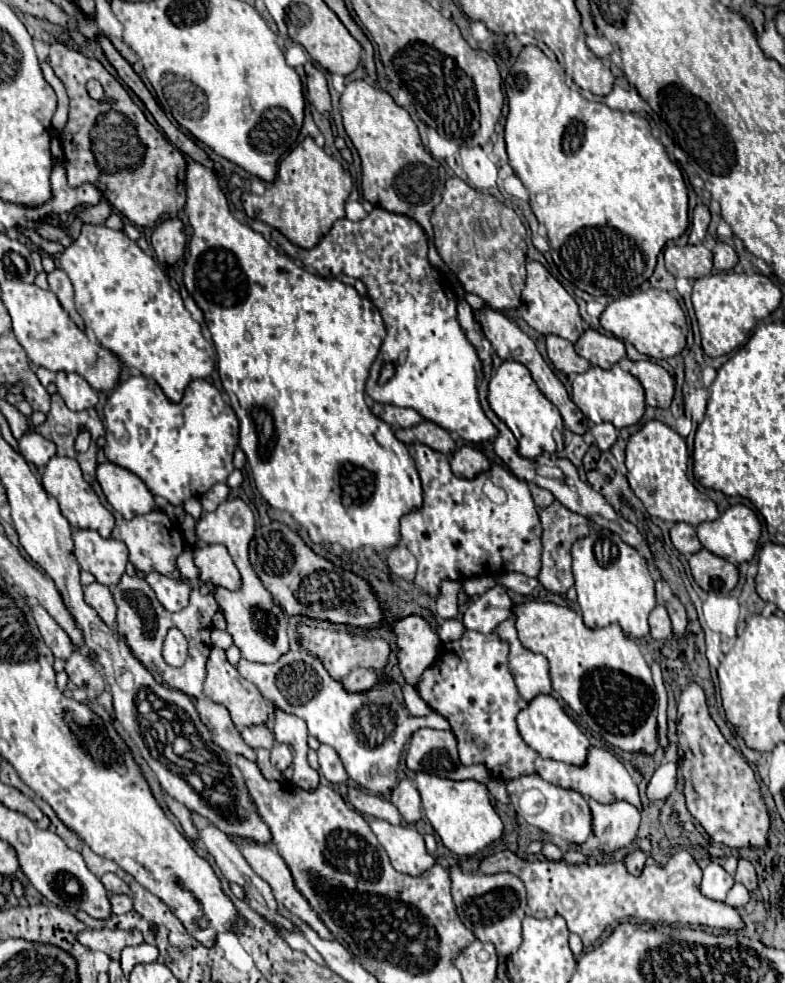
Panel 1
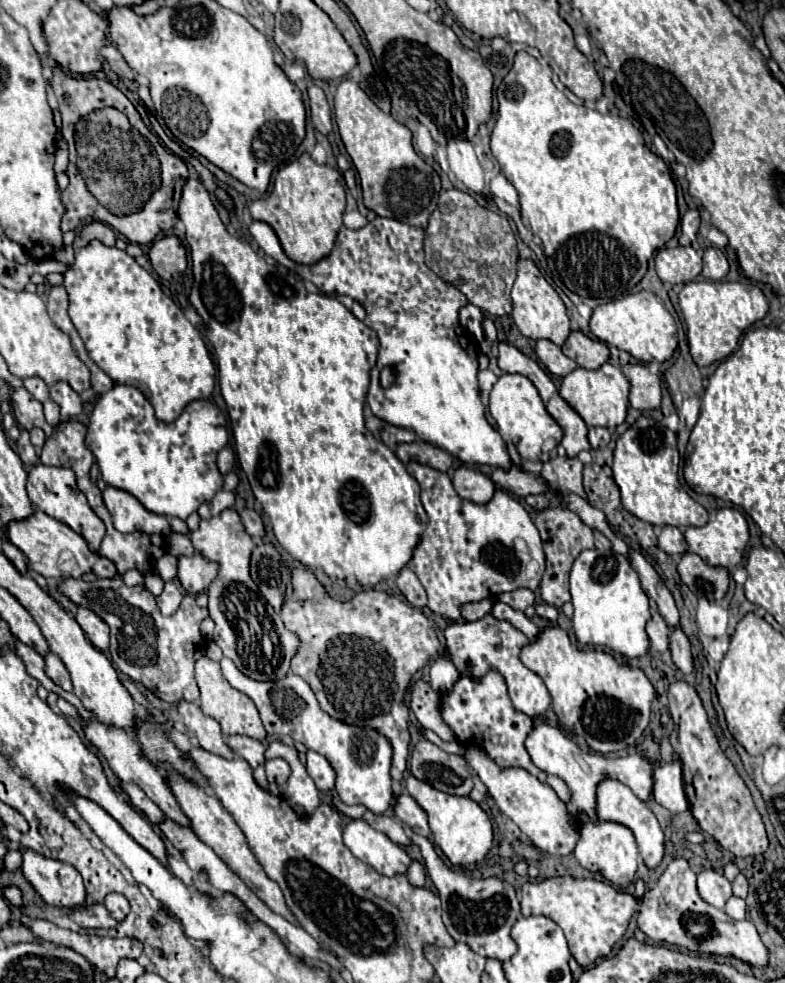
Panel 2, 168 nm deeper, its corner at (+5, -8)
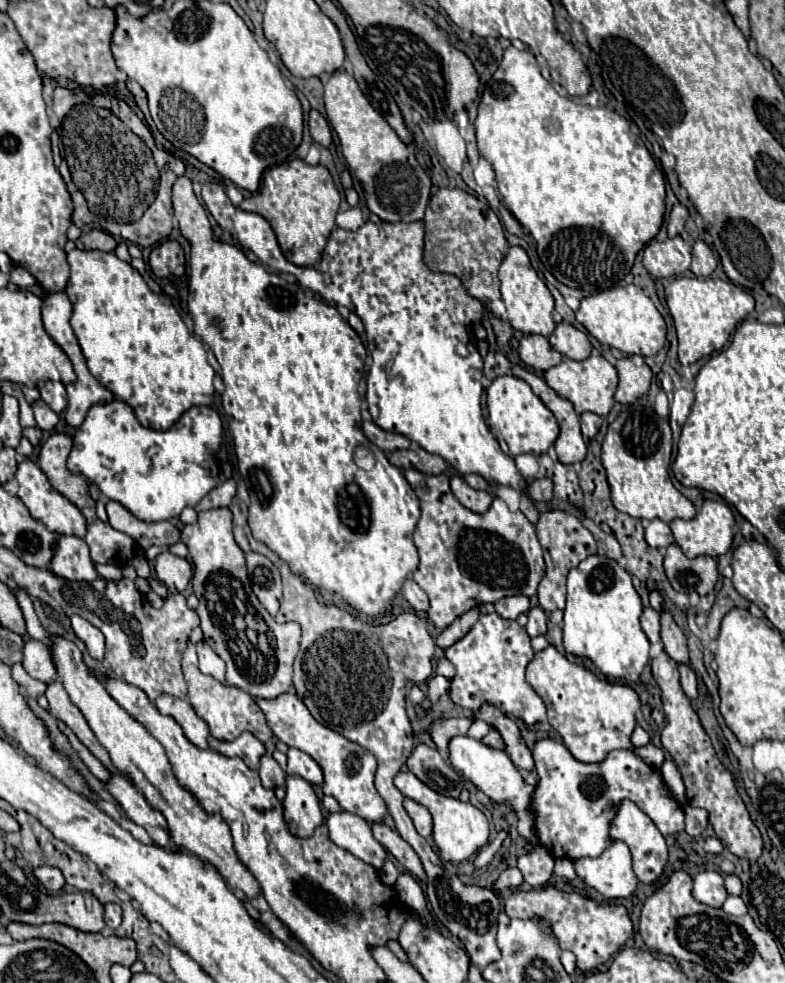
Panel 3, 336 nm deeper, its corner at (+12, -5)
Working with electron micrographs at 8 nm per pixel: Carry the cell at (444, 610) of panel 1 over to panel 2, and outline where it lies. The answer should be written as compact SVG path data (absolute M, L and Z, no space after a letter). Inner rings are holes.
M486 614L484 618L474 620L474 622L456 620L456 622L448 622L444 636L448 640L448 654L450 654L452 662L456 664L456 668L460 670L460 674L482 676L492 666L504 676L504 680L508 684L510 700L518 712L522 712L530 718L546 712L546 708L550 706L550 694L544 686L544 680L536 672L528 670L518 658L522 646L528 644L528 638L520 630L516 630L510 622L496 620L490 614Z

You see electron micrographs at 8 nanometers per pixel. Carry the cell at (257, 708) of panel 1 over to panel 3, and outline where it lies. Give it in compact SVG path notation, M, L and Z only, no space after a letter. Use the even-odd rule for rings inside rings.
M189 643L183 659L181 659L181 667L183 667L183 675L185 675L185 681L189 685L189 703L193 705L195 713L209 725L209 733L215 737L215 739L221 739L221 741L233 741L235 737L239 737L243 731L249 731L253 733L259 741L269 741L273 737L273 731L269 729L267 721L265 721L265 715L263 711L259 709L257 701L237 689L237 687L229 687L229 685L223 685L219 681L215 681L211 675L203 675L197 667L197 653L195 653L195 645Z

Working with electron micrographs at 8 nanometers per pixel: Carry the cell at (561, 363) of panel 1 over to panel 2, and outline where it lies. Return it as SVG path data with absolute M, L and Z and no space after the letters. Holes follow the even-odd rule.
M538 340L536 342L536 356L546 366L546 370L554 376L566 376L578 368L578 364L574 360L570 360L568 356L564 356L562 348L550 340Z

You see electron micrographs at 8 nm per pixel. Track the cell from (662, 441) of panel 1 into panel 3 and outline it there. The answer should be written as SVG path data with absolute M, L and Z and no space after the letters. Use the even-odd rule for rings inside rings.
M633 403L623 409L613 423L609 423L603 439L601 463L611 485L611 501L619 511L639 519L659 517L665 523L695 517L693 503L683 497L669 479L667 469L671 463L671 427L667 419L653 411L653 407Z

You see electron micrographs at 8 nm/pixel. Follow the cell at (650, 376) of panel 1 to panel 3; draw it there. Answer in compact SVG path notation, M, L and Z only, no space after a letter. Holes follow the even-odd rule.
M629 357L619 359L617 361L617 373L619 373L619 385L615 391L615 401L629 405L635 403L641 395L645 395L649 391L649 383L651 383L651 369L647 365L633 365L633 361Z

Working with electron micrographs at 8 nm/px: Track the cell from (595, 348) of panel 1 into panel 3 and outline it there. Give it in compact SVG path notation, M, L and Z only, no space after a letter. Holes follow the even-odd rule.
M559 323L555 331L549 335L549 343L555 351L575 361L587 359L591 353L591 343L587 335L569 323Z

